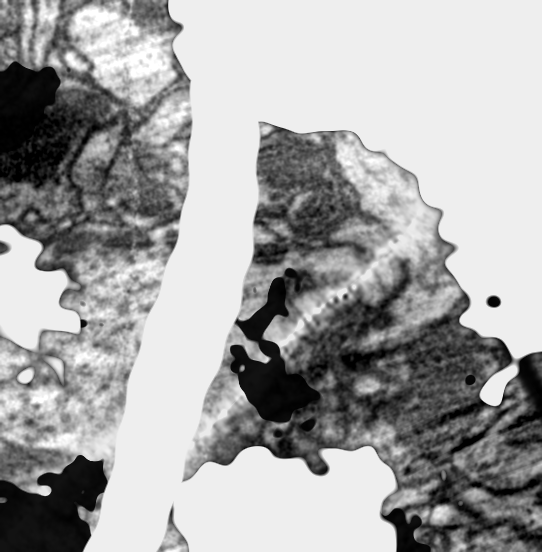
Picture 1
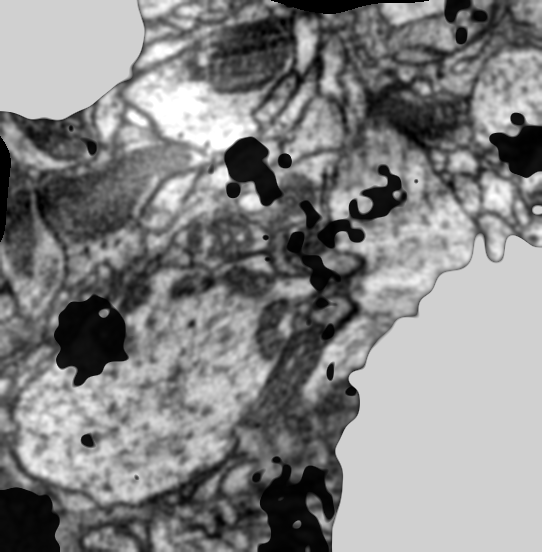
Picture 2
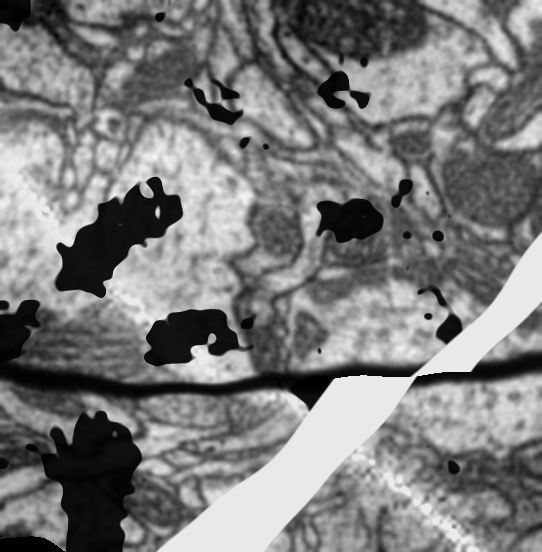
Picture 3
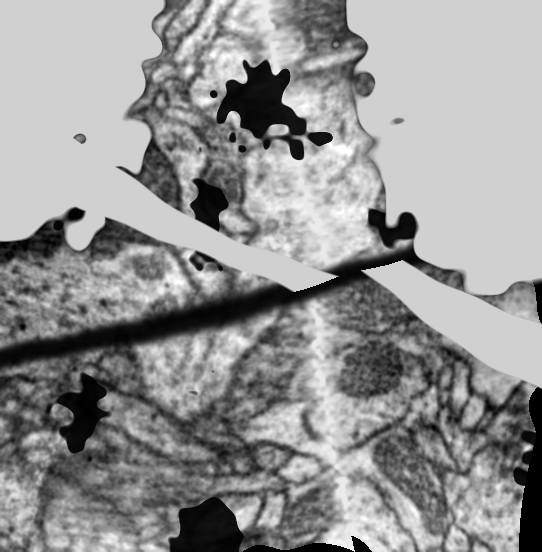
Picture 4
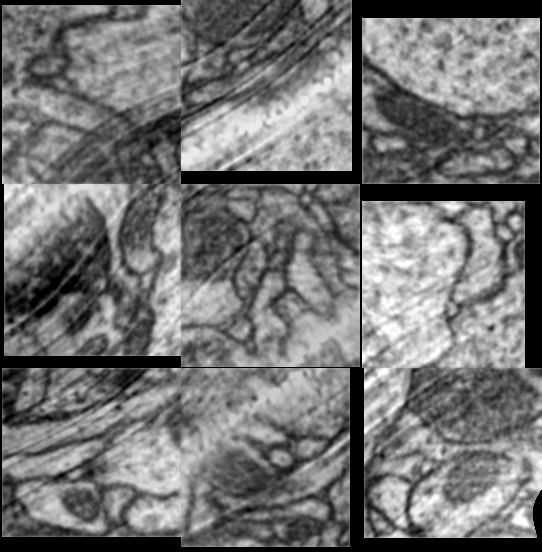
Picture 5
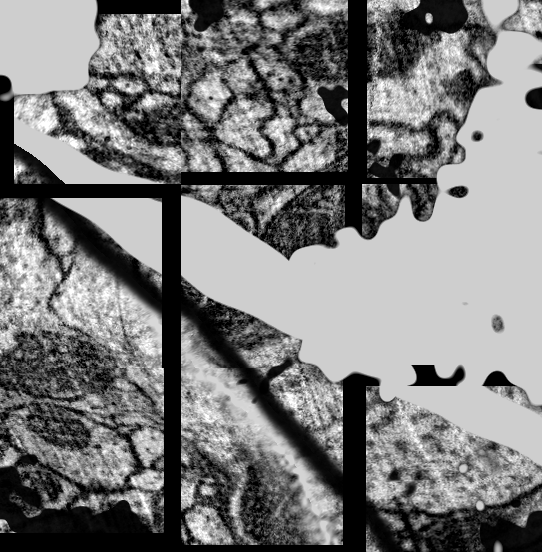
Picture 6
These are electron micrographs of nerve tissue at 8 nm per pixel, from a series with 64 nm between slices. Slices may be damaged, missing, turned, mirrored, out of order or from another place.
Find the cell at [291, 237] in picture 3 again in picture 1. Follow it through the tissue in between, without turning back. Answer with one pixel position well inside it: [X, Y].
[326, 211]

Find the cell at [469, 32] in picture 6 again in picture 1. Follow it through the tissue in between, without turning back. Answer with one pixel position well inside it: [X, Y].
[130, 39]

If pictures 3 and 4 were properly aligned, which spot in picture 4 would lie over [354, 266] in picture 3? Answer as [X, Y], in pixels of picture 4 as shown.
[127, 238]

